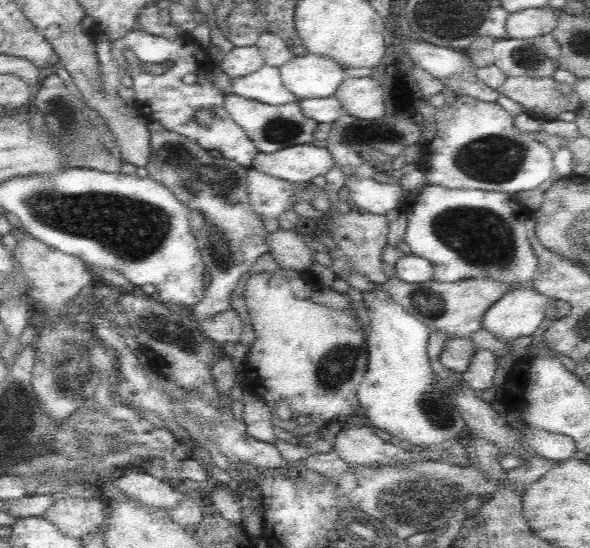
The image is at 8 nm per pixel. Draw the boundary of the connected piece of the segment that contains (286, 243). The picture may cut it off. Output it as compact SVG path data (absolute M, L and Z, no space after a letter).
M283 230L270 233L269 252L279 265L286 271L312 269L316 251L308 247L307 237L294 230Z

